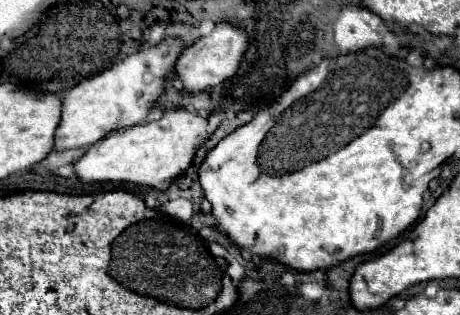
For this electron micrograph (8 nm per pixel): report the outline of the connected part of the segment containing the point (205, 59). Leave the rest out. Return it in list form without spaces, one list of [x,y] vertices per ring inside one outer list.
[[[216,23],[214,31],[206,37],[200,37],[196,43],[184,49],[176,63],[176,75],[184,83],[184,91],[196,93],[202,89],[210,89],[220,85],[226,79],[232,79],[244,61],[244,53],[248,49],[248,35],[244,27],[236,27],[232,23]]]

